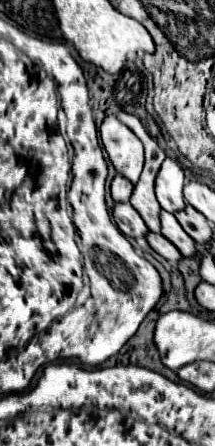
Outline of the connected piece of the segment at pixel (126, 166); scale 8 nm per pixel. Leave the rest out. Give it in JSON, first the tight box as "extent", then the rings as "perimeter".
{"extent":[100,114,144,184],"perimeter":[[[112,114],[104,118],[100,136],[116,172],[136,184],[144,166],[144,146],[140,138]]]}

